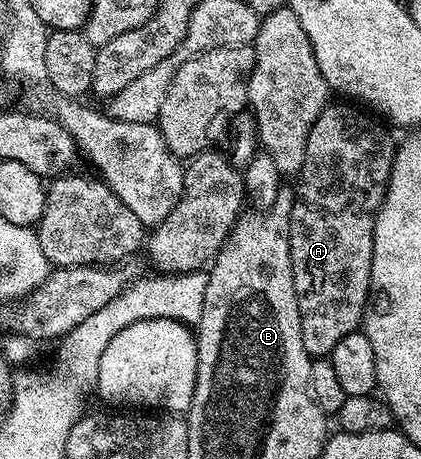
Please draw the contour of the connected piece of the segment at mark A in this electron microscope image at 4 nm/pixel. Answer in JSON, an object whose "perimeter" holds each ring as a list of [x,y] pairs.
{"perimeter":[[[344,104],[348,105],[325,105],[314,127],[310,127],[304,162],[298,174],[300,186],[294,189],[288,224],[292,282],[298,295],[298,315],[302,323],[302,347],[306,347],[308,356],[313,359],[327,358],[346,335],[361,328],[364,308],[368,305],[376,213],[384,201],[396,158],[397,142],[392,141],[391,135],[383,129],[385,126],[375,116],[359,113],[355,104]]]}

